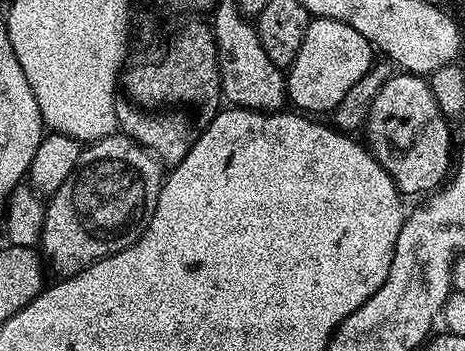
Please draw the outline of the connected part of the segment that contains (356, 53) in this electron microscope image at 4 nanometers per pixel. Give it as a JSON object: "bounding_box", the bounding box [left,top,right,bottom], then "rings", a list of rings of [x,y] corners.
{"bounding_box":[285,18,373,116],"rings":[[[315,18],[305,32],[305,40],[301,40],[301,52],[297,52],[293,64],[285,70],[290,105],[311,116],[323,116],[334,110],[337,104],[341,104],[345,92],[349,92],[349,88],[369,72],[373,65],[371,54],[371,43],[361,36],[361,32],[349,28],[349,24]]]}

